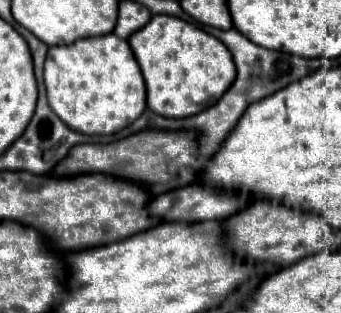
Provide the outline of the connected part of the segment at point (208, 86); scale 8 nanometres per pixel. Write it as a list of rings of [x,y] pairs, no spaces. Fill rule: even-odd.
[[[154,16],[148,26],[128,38],[146,82],[146,104],[166,118],[188,118],[210,108],[232,86],[236,66],[230,50],[192,22],[176,16]]]

